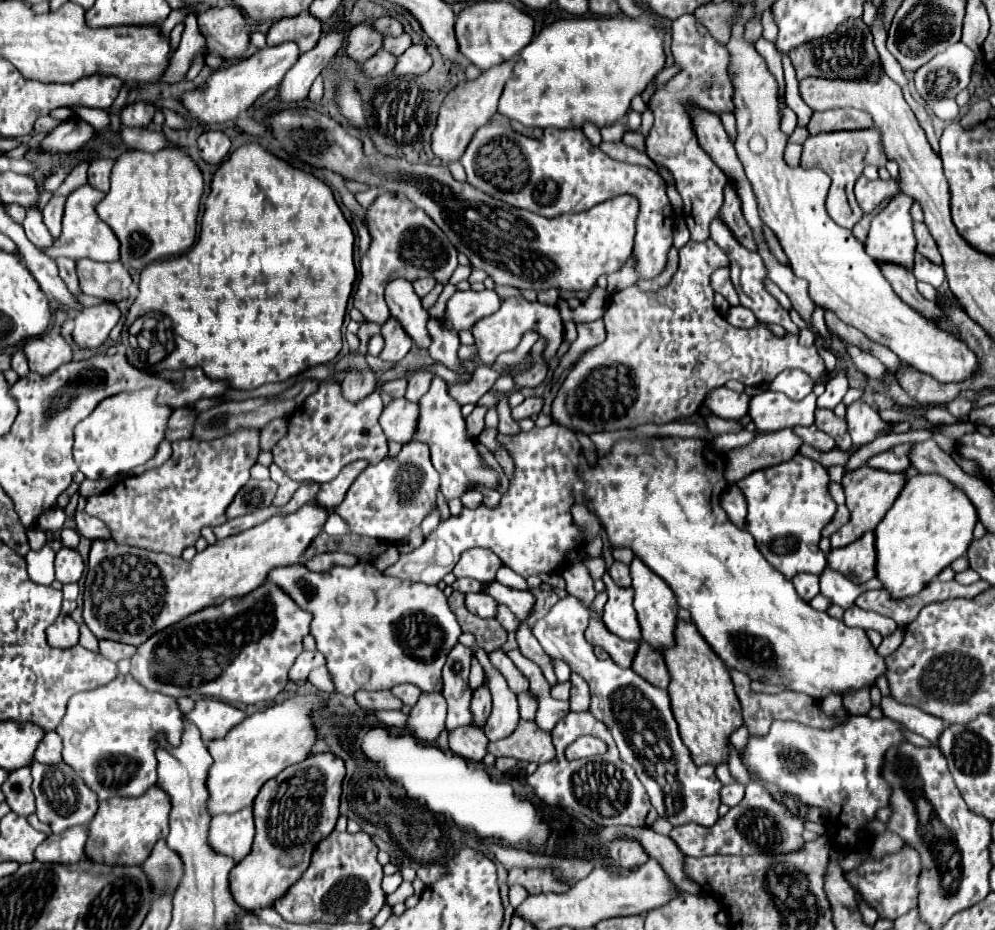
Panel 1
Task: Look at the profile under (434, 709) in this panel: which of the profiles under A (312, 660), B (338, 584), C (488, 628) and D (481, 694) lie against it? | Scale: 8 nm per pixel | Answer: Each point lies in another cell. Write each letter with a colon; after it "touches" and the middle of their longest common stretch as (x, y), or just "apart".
A: apart
B: touches (431, 693)
C: apart
D: apart

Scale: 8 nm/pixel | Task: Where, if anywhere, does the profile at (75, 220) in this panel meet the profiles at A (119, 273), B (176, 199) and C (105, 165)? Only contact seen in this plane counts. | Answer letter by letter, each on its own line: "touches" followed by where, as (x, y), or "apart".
A: touches (96, 260)
B: touches (108, 226)
C: touches (96, 188)

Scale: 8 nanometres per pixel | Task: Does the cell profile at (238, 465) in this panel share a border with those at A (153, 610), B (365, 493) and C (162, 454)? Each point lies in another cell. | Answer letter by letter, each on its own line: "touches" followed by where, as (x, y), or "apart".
A: touches (144, 548)
B: apart
C: touches (163, 462)

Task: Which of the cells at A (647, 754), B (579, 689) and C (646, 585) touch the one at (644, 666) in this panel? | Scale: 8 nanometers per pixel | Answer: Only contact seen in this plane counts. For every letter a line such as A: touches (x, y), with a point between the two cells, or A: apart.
A: touches (647, 680)
B: apart
C: touches (651, 646)

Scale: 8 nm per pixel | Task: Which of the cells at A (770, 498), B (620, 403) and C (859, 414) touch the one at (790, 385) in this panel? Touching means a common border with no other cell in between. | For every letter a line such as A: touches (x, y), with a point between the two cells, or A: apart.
A: apart
B: touches (795, 369)
C: apart

